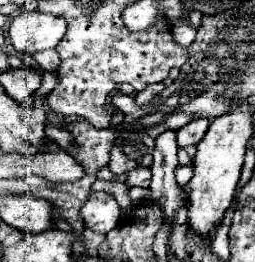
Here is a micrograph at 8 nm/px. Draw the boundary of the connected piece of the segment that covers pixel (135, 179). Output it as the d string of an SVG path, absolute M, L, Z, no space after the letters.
M138 167L132 169L128 173L128 185L136 185L136 187L148 187L150 185L150 169L148 167Z

